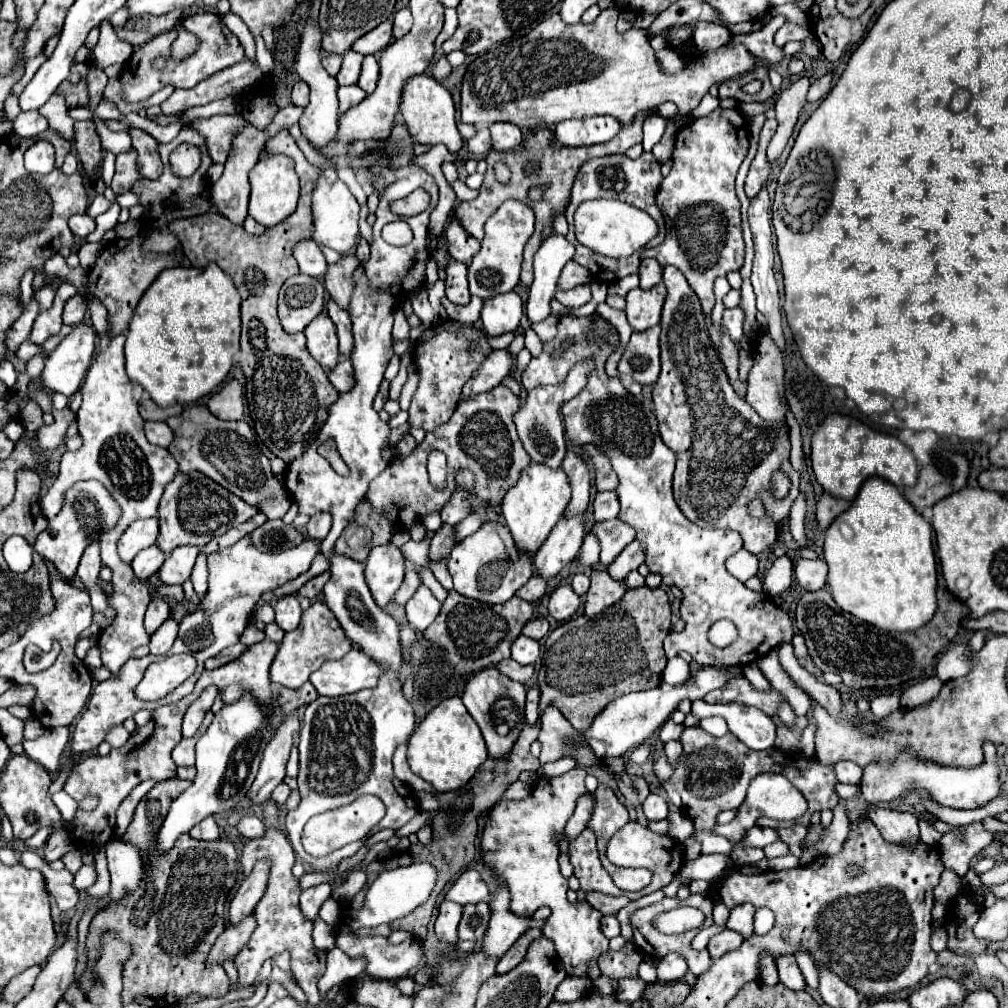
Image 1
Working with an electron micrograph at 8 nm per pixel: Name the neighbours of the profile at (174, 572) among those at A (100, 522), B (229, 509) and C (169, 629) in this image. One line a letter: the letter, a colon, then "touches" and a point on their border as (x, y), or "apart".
A: apart
B: touches (181, 546)
C: apart

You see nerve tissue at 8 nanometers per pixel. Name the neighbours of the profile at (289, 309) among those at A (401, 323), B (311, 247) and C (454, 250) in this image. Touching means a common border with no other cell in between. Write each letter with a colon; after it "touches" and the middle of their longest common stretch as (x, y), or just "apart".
A: apart
B: touches (310, 275)
C: apart

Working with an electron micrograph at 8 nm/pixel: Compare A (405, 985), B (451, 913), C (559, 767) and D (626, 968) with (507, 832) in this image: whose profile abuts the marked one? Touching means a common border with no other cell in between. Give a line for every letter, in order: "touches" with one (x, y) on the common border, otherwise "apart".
A: apart
B: apart
C: touches (560, 774)
D: touches (602, 953)

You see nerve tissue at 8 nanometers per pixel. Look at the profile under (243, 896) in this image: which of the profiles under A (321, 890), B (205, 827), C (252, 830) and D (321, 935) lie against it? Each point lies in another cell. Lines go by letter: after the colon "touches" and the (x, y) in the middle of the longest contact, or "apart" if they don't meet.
A: apart
B: apart
C: apart
D: apart

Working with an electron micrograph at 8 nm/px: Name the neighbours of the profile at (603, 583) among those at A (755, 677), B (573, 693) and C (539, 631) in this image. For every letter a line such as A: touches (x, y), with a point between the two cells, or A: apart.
A: apart
B: touches (606, 608)
C: apart

